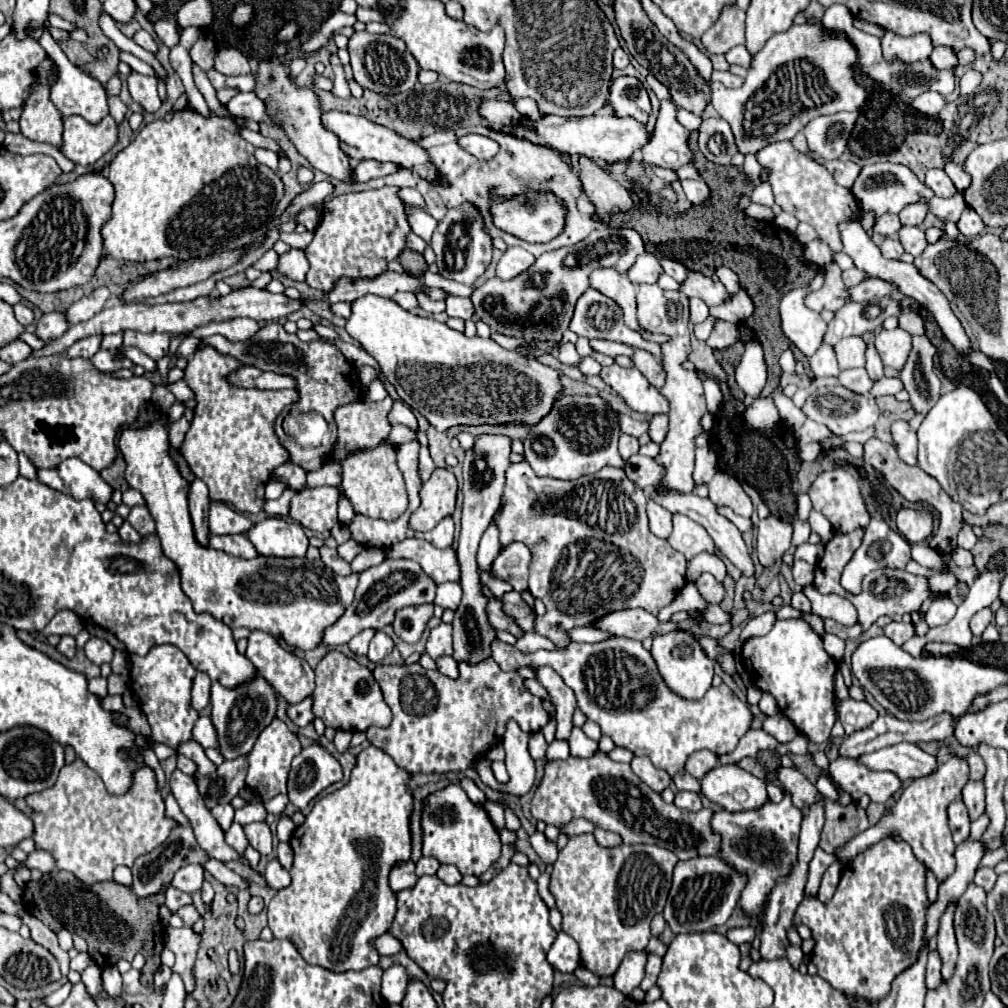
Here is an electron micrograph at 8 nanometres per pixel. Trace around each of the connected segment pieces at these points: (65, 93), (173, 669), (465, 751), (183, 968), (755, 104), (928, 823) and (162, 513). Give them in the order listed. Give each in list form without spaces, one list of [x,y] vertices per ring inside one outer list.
[[[48,27],[42,29],[42,37],[38,39],[38,43],[40,43],[40,47],[58,63],[60,77],[58,77],[56,85],[52,87],[50,99],[52,99],[52,103],[62,111],[62,115],[64,115],[64,117],[68,117],[68,115],[80,115],[80,117],[84,117],[84,119],[90,121],[90,123],[98,123],[100,119],[104,119],[104,117],[108,115],[108,103],[106,103],[106,91],[104,91],[102,83],[96,81],[96,79],[92,79],[92,77],[88,77],[88,75],[84,75],[78,67],[74,67],[74,65],[68,61],[68,57],[66,57],[64,51],[60,49],[60,45],[52,39]]]
[[[156,645],[144,657],[130,655],[130,685],[132,693],[138,697],[140,711],[148,715],[152,727],[152,739],[170,747],[192,739],[192,727],[198,719],[198,711],[190,705],[190,689],[196,669],[190,665],[188,657],[176,645]]]
[[[494,659],[478,663],[476,667],[468,667],[466,663],[460,663],[458,681],[442,675],[440,671],[428,671],[418,663],[416,665],[376,665],[372,673],[378,685],[382,687],[384,701],[390,705],[394,719],[392,725],[386,729],[370,727],[366,731],[366,737],[370,745],[388,753],[394,759],[394,763],[408,773],[464,771],[466,767],[470,767],[474,757],[484,755],[496,741],[500,741],[500,735],[504,733],[504,723],[508,719],[514,719],[524,733],[540,731],[548,723],[548,715],[542,709],[542,701],[526,691],[522,677],[516,671],[500,671]]]
[[[188,927],[166,929],[164,941],[166,941],[166,947],[170,951],[174,951],[174,955],[176,955],[176,963],[172,967],[172,973],[178,973],[182,977],[188,993],[194,991],[196,977],[194,977],[192,969],[194,969],[194,959],[196,959],[200,935],[194,933],[192,929],[188,929]]]
[[[792,25],[788,31],[776,33],[754,55],[742,87],[728,89],[712,83],[710,101],[730,123],[738,153],[756,155],[770,143],[792,139],[814,117],[860,109],[866,91],[854,81],[854,67],[856,49],[848,39],[824,31],[820,25]]]
[[[940,745],[938,753],[936,753],[936,769],[934,773],[926,775],[926,777],[918,777],[912,779],[900,793],[898,801],[888,807],[884,811],[884,815],[880,817],[880,821],[872,827],[868,827],[866,831],[854,835],[852,839],[848,839],[842,847],[838,847],[834,851],[836,861],[840,865],[848,865],[848,861],[852,861],[856,855],[864,853],[868,847],[876,845],[878,841],[886,839],[886,837],[902,837],[914,851],[914,855],[928,867],[934,871],[936,879],[944,879],[944,875],[948,875],[948,871],[952,871],[952,833],[948,827],[948,815],[946,809],[950,803],[962,799],[962,787],[968,783],[968,763],[964,757],[958,757],[948,745]]]
[[[175,402],[162,421],[152,423],[146,429],[124,429],[118,445],[126,459],[126,481],[144,495],[152,519],[156,521],[156,535],[162,541],[162,551],[170,559],[176,559],[184,593],[190,597],[194,611],[208,611],[230,629],[260,629],[270,635],[282,635],[292,647],[318,647],[320,631],[336,623],[352,603],[358,575],[332,575],[322,561],[308,561],[304,557],[276,559],[260,555],[256,559],[232,559],[232,555],[224,555],[224,551],[196,547],[188,511],[188,483],[168,455],[168,429],[184,411],[186,405]]]

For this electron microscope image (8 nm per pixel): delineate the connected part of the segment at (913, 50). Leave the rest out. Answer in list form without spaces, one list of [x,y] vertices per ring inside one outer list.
[[[886,31],[882,37],[882,51],[886,59],[908,59],[908,63],[914,63],[916,59],[928,59],[934,45],[928,33],[918,33],[910,37],[900,37],[892,31]]]

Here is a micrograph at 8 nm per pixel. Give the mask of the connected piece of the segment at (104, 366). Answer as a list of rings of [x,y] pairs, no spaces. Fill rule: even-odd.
[[[100,349],[94,357],[92,357],[92,363],[94,363],[94,367],[96,369],[100,369],[100,371],[104,371],[104,373],[112,373],[112,371],[120,371],[120,369],[132,369],[132,361],[130,359],[126,359],[126,357],[122,357],[122,359],[116,359],[116,355],[112,353],[112,351],[104,351],[104,349]]]

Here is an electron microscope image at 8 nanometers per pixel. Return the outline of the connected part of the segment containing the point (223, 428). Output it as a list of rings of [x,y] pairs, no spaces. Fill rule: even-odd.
[[[204,347],[204,351],[196,351],[184,369],[184,381],[196,393],[196,409],[190,429],[184,435],[182,443],[182,457],[186,459],[194,477],[206,483],[210,501],[220,501],[236,507],[238,511],[246,513],[260,513],[264,505],[264,487],[270,479],[270,471],[288,461],[288,453],[280,447],[280,441],[274,435],[274,419],[276,415],[290,403],[298,399],[296,389],[282,389],[282,391],[260,391],[260,389],[238,389],[228,385],[224,379],[230,371],[242,367],[236,359],[224,359],[224,355],[216,355],[212,347]]]

